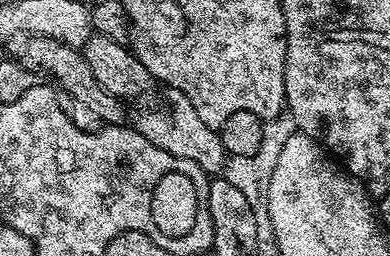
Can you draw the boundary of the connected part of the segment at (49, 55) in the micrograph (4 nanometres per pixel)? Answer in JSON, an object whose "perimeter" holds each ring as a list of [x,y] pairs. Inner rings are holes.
{"perimeter":[[[32,37],[26,42],[26,45],[27,50],[23,53],[21,65],[28,73],[32,75],[44,73],[45,76],[52,77],[52,79],[47,78],[52,82],[59,81],[58,88],[64,94],[67,92],[77,104],[84,105],[97,120],[103,121],[99,123],[104,126],[121,125],[128,120],[129,113],[123,110],[124,102],[120,98],[109,95],[109,91],[105,91],[105,87],[101,87],[101,83],[97,83],[93,71],[89,71],[89,63],[85,63],[80,50],[48,37]]]}

